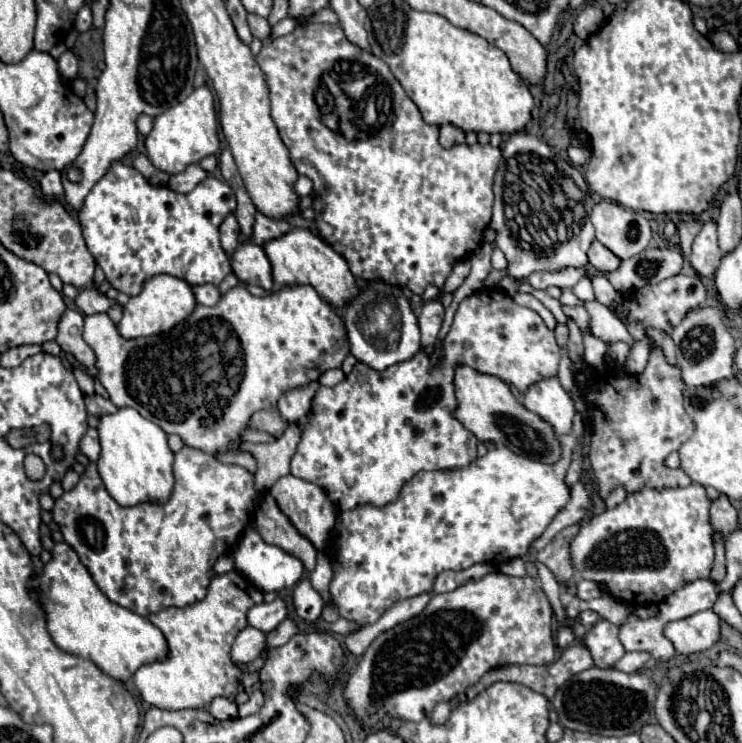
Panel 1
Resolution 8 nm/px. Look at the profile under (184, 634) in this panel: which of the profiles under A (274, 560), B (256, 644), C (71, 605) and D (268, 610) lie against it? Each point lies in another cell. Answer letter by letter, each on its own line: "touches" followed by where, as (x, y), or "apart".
A: touches (249, 580)
B: touches (232, 644)
C: touches (165, 645)
D: touches (248, 610)

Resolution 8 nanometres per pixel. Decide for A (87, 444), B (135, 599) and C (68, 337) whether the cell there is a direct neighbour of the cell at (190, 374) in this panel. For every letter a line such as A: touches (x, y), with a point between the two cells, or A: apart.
A: apart
B: touches (199, 449)
C: touches (92, 350)

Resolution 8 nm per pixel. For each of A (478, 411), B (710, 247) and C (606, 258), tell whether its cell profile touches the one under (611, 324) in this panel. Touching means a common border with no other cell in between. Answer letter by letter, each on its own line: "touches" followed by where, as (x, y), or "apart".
A: apart
B: apart
C: apart

